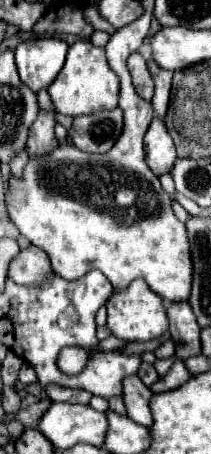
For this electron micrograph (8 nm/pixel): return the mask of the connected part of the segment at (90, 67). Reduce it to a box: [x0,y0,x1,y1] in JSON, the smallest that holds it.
[48,40,120,118]

